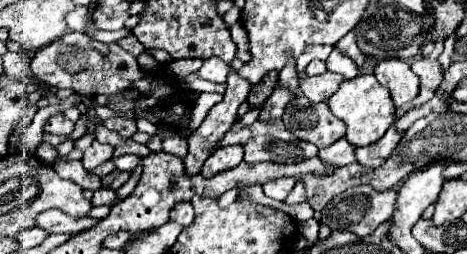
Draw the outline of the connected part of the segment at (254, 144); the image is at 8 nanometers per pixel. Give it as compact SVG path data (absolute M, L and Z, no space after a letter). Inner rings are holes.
M237 121L237 125L233 125L233 129L229 129L229 133L225 133L225 137L221 139L221 145L231 145L237 143L243 147L245 151L245 161L247 163L261 163L261 161L273 161L273 163L299 163L305 159L311 159L317 155L317 147L313 143L303 143L299 139L295 139L283 125L283 121L269 121L269 123L261 123L255 121L249 127L243 127L241 121Z

